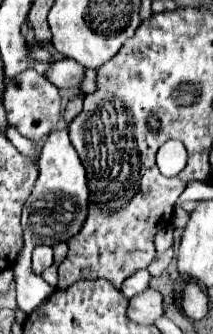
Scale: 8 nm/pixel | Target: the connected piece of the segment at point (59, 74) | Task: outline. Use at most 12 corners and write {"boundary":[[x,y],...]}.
{"boundary":[[71,59],[53,61],[45,79],[55,87],[79,87],[83,67]]}

